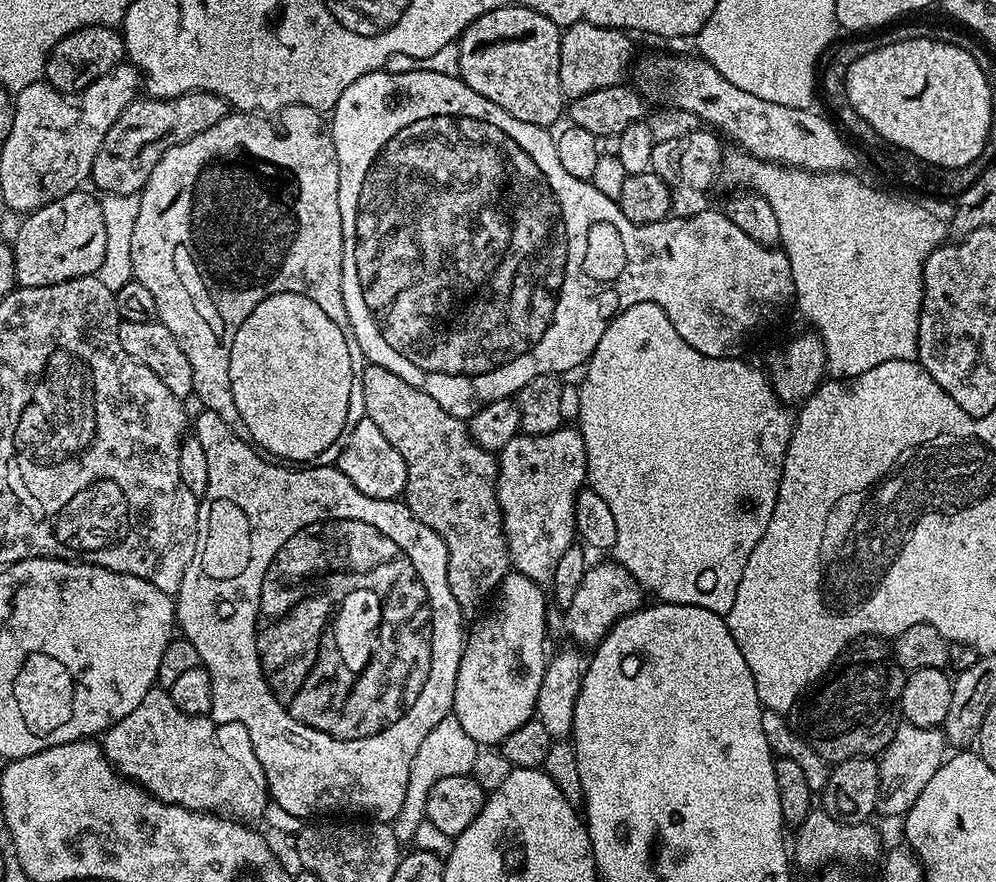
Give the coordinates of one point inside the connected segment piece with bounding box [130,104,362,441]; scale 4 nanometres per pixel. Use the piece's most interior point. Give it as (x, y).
(242, 211)

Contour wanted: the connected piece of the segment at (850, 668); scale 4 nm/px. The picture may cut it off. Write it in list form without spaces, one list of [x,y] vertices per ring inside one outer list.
[[[868,638],[856,647],[841,652],[839,660],[834,665],[835,671],[813,684],[797,700],[790,716],[791,727],[799,732],[806,743],[832,766],[846,762],[850,758],[859,756],[872,758],[883,752],[894,731],[892,715],[895,717],[898,712],[894,698],[899,698],[904,685],[906,673],[904,669],[896,665],[895,660],[890,658],[889,645],[883,639]]]

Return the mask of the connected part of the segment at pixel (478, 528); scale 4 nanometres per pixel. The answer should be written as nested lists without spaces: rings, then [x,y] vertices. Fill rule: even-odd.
[[[365,363],[363,367],[364,373],[361,371],[358,378],[362,382],[364,414],[370,418],[370,422],[378,425],[378,430],[382,430],[390,446],[402,454],[402,462],[406,462],[403,503],[423,524],[430,526],[438,538],[442,538],[448,551],[450,594],[454,594],[465,617],[475,617],[485,607],[484,599],[488,595],[489,599],[499,589],[502,578],[510,571],[508,539],[504,537],[502,514],[496,497],[497,457],[474,443],[465,421],[442,410],[442,406],[438,406],[430,394],[410,386],[410,382],[398,378],[398,374],[390,374],[386,366]]]

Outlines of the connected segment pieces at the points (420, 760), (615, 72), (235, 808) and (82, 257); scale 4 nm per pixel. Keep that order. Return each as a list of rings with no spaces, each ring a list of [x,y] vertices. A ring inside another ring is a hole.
[[[449,714],[426,734],[422,746],[418,746],[418,754],[414,754],[414,762],[410,762],[410,782],[406,786],[406,802],[402,802],[402,810],[394,821],[397,838],[401,842],[411,841],[414,830],[426,819],[426,798],[434,786],[442,778],[451,776],[466,776],[471,773],[478,745],[466,730],[462,730],[462,722],[454,714]]]
[[[578,22],[563,29],[560,37],[560,91],[565,97],[590,94],[599,88],[612,88],[625,78],[624,67],[632,56],[633,37],[619,28],[599,28],[590,22]]]
[[[153,686],[146,694],[146,698],[142,698],[142,702],[138,702],[138,706],[134,706],[134,710],[126,714],[126,718],[122,718],[103,733],[102,747],[104,757],[123,775],[135,780],[137,784],[147,788],[153,796],[165,800],[167,804],[181,804],[184,808],[195,812],[227,810],[245,821],[256,822],[252,821],[256,819],[259,821],[270,801],[269,797],[263,797],[256,791],[249,775],[234,762],[233,753],[227,752],[216,741],[216,731],[217,725],[208,716],[186,714],[174,704],[171,691]]]
[[[84,191],[66,194],[21,219],[16,241],[10,244],[19,287],[37,288],[97,275],[106,255],[106,220],[101,201]]]

